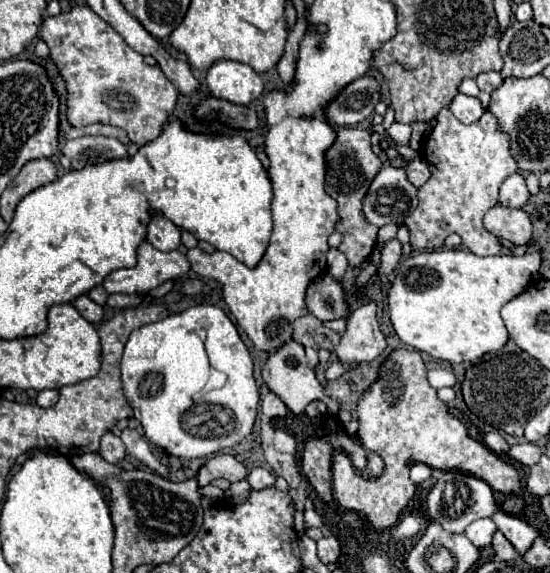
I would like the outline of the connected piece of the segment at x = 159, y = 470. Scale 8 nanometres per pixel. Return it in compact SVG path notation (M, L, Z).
M125 429L121 433L121 439L125 443L125 449L129 455L133 455L135 459L143 461L147 467L151 467L157 475L161 475L163 479L169 481L169 467L165 467L157 457L153 457L153 453L149 451L149 443L145 437L141 437L135 429Z

